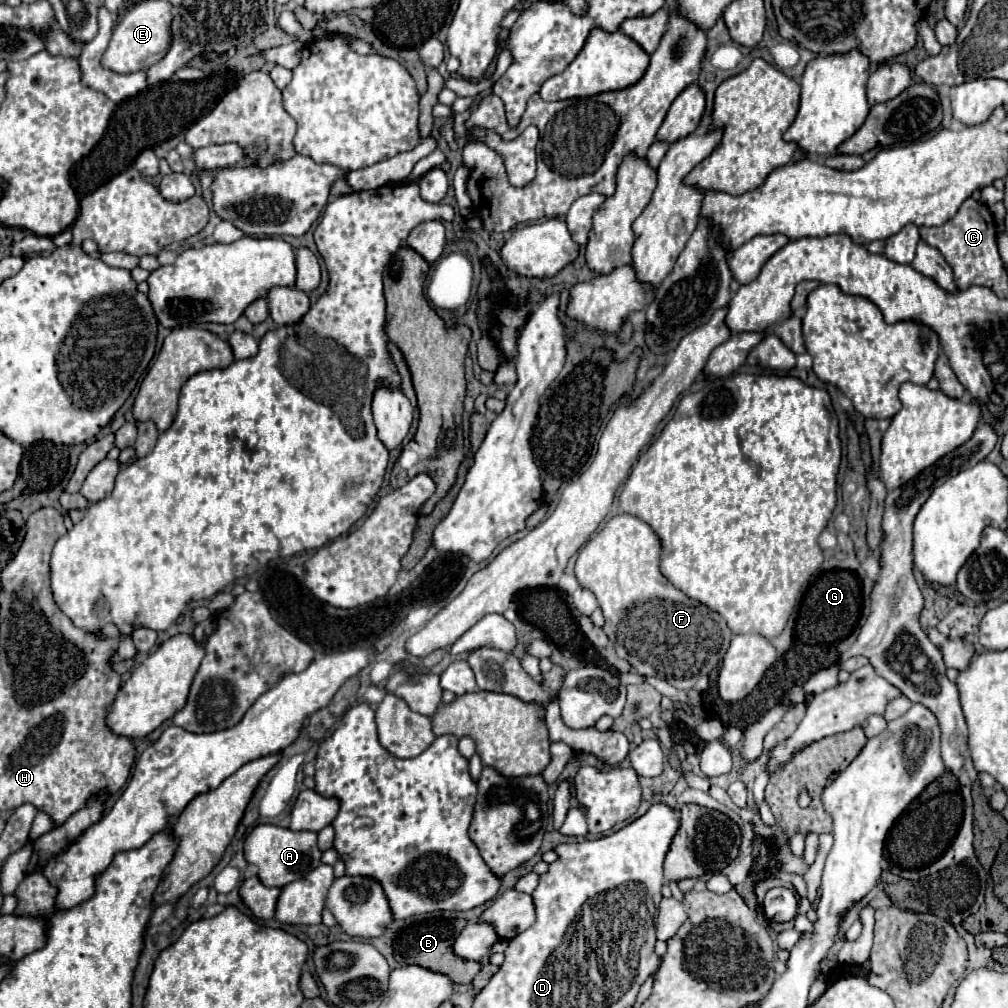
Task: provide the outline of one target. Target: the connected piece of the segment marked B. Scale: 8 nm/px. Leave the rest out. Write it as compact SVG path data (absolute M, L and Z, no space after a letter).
M422 919L422 921L414 921L412 925L404 927L398 931L396 939L394 939L394 959L402 965L402 961L406 965L420 965L424 969L430 969L434 973L442 973L448 975L454 983L472 983L472 979L476 977L476 973L480 971L480 963L478 961L460 961L454 953L452 953L452 941L456 939L456 933L460 933L460 929L466 925L464 919Z

